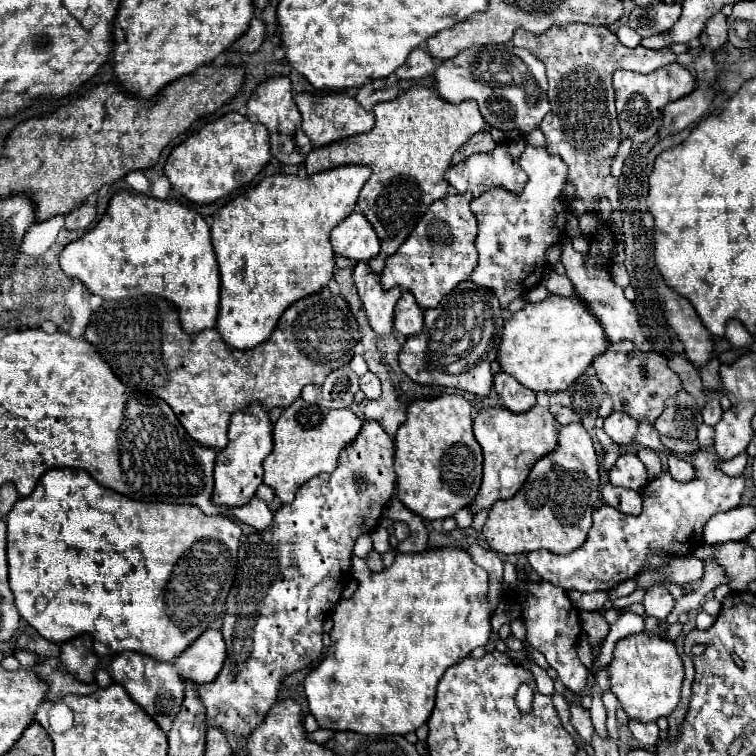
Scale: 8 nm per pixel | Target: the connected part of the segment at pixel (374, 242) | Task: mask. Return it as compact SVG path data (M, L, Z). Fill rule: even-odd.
M362 213L348 215L330 233L332 247L338 255L354 261L370 261L380 253L380 239Z

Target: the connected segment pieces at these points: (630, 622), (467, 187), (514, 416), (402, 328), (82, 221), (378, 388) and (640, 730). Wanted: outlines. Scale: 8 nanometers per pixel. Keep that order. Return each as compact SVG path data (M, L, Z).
M622 611L620 617L616 619L616 623L610 625L610 633L608 633L608 637L606 637L606 641L604 641L604 645L602 645L600 659L598 659L598 663L594 663L594 665L596 665L594 673L600 671L602 667L606 667L606 665L610 663L608 655L612 655L614 645L616 645L622 637L628 637L628 635L638 633L642 625L644 625L644 619L642 619L640 615L636 615L636 613L632 613L632 611L626 611L626 613Z
M520 137L516 141L506 141L506 143L496 145L496 149L490 151L490 153L472 155L468 161L450 167L448 173L446 173L446 181L458 193L470 191L474 197L478 197L480 193L484 193L484 191L488 191L490 187L496 187L496 185L500 185L500 187L504 187L504 189L508 189L512 193L520 193L522 191L522 185L526 183L526 173L518 165L518 157L524 151L524 147L526 147L526 139Z
M534 405L524 413L512 413L506 407L480 409L474 417L474 435L484 453L484 479L480 491L470 505L476 513L480 509L490 509L498 499L510 499L526 481L532 465L544 455L558 447L560 423L550 413L550 409Z
M404 291L400 301L396 303L394 313L394 329L402 333L404 337L418 335L424 325L424 311L418 307L414 295L410 291Z
M82 203L80 207L76 207L74 211L70 211L66 215L66 229L70 229L70 231L86 229L94 221L94 217L96 217L96 207L88 205L88 203Z
M366 373L360 377L360 391L368 397L368 399L378 399L380 393L382 393L382 385L380 385L380 379L374 375L374 373Z
M630 721L630 731L632 731L634 739L638 739L646 747L654 747L658 743L658 739L660 739L656 723L642 725L642 723L636 723L636 721Z

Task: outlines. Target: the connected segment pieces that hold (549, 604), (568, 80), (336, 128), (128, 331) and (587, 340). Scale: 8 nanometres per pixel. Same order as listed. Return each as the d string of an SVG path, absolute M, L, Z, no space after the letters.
M542 581L542 583L528 583L530 601L522 611L524 623L526 623L526 641L532 649L540 651L552 669L558 671L558 677L562 683L576 695L580 695L586 687L588 669L580 663L576 655L576 641L580 635L580 611L574 607L574 603L568 599L564 589L558 589L556 585Z
M584 23L552 27L542 35L532 35L518 29L512 43L528 49L546 65L552 109L542 119L540 129L546 137L546 149L556 151L568 165L568 181L576 189L574 197L580 199L588 211L592 211L602 197L610 201L613 210L618 209L619 182L610 175L610 165L620 147L622 133L616 119L612 75L619 69L650 73L674 63L676 55L668 47L658 51L646 47L624 47L608 27Z
M300 92L295 94L294 101L302 115L302 131L308 135L314 147L322 147L350 135L366 133L374 127L374 113L366 111L356 99L343 93L328 93L322 97L317 93Z
M324 287L322 291L292 303L280 317L274 333L250 351L240 351L226 345L218 329L204 329L192 335L186 333L180 325L178 309L168 299L158 295L104 301L102 307L92 313L84 337L96 345L98 353L128 387L150 391L164 399L178 415L180 423L192 439L198 439L200 445L222 449L228 441L228 425L234 411L244 409L252 401L262 401L266 409L288 407L300 397L304 385L322 385L330 371L348 365L352 359L352 349L360 339L360 327L346 299L342 295L330 293L330 289Z
M548 295L544 301L528 303L522 311L506 319L498 361L502 365L502 371L514 375L524 387L532 391L564 391L574 379L578 379L586 371L586 367L594 361L594 357L602 353L608 345L610 341L606 339L604 327L600 325L596 315L588 309L588 305L578 299L578 295L570 297Z

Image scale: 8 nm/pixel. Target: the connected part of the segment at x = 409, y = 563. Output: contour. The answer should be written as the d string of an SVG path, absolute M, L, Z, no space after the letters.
M458 547L396 553L394 563L382 573L368 571L364 559L353 556L352 575L358 581L358 589L350 599L340 599L332 611L334 627L330 631L328 655L304 679L310 713L320 727L332 731L358 731L362 735L404 735L416 731L434 709L436 685L444 671L468 657L472 649L488 643L488 575L474 563L468 551Z

